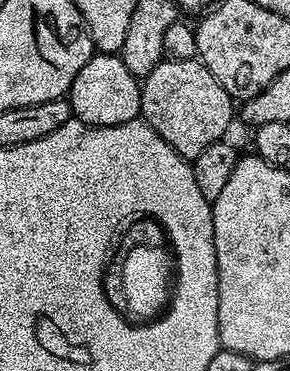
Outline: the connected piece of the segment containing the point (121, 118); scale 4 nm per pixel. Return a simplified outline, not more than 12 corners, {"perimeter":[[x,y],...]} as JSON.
{"perimeter":[[96,53],[67,93],[96,128],[140,117],[141,87],[120,55]]}

